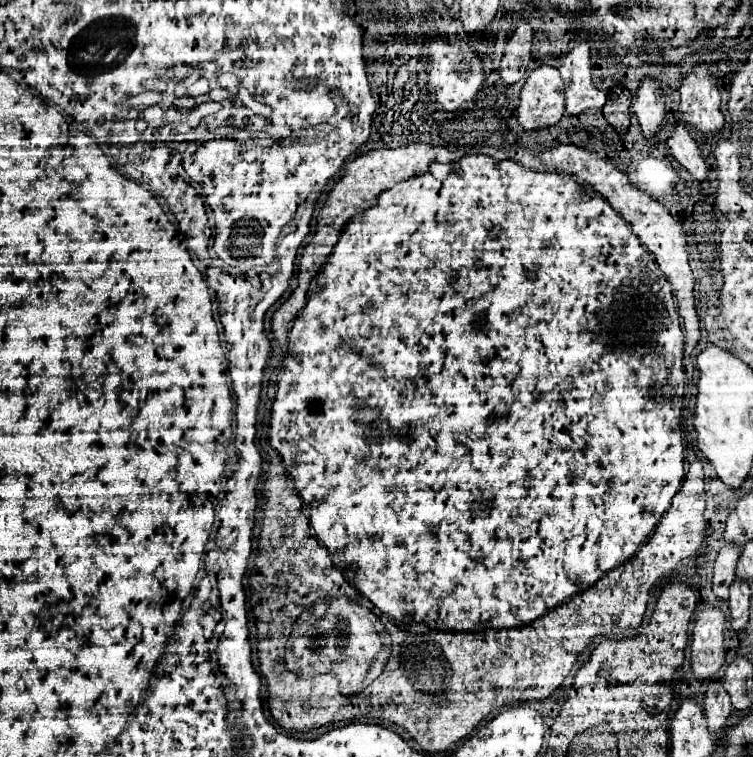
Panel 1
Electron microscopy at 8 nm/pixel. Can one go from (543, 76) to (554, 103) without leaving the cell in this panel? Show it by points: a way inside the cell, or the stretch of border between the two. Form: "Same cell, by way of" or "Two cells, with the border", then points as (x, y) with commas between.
Same cell, by way of (544, 89)

